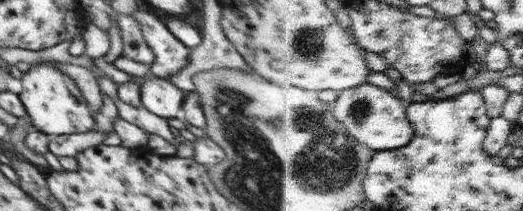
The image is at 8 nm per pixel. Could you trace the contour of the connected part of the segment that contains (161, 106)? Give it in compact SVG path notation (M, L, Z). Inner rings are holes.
M159 77L143 79L140 84L142 106L164 119L175 118L186 92Z

